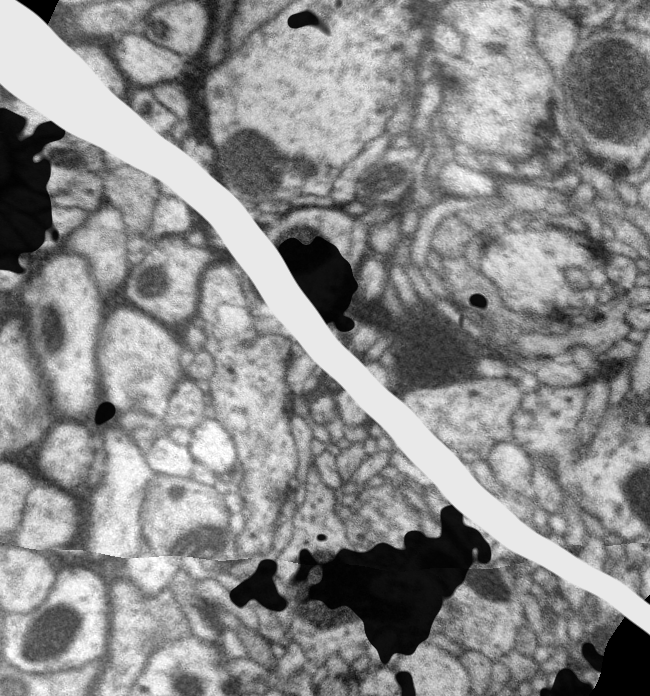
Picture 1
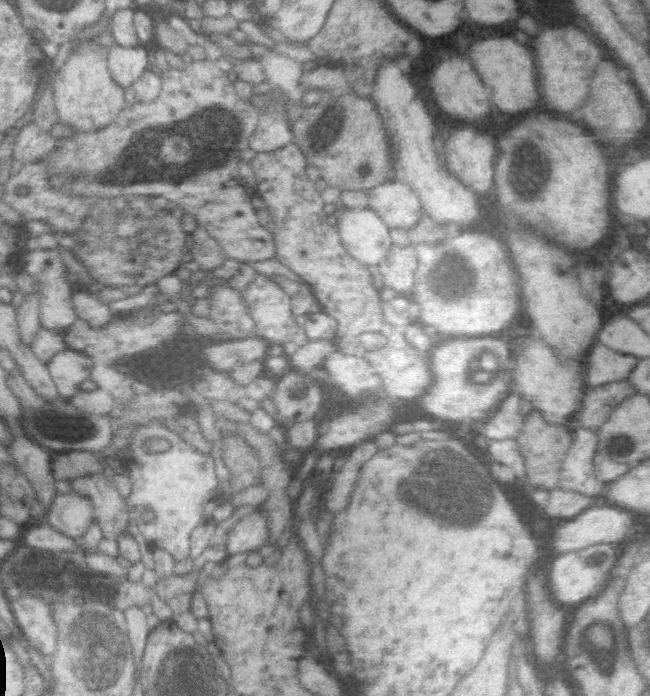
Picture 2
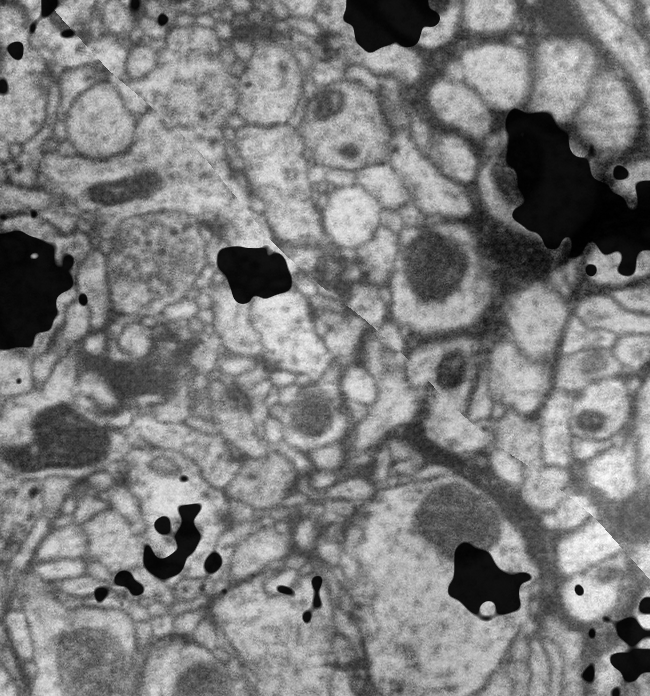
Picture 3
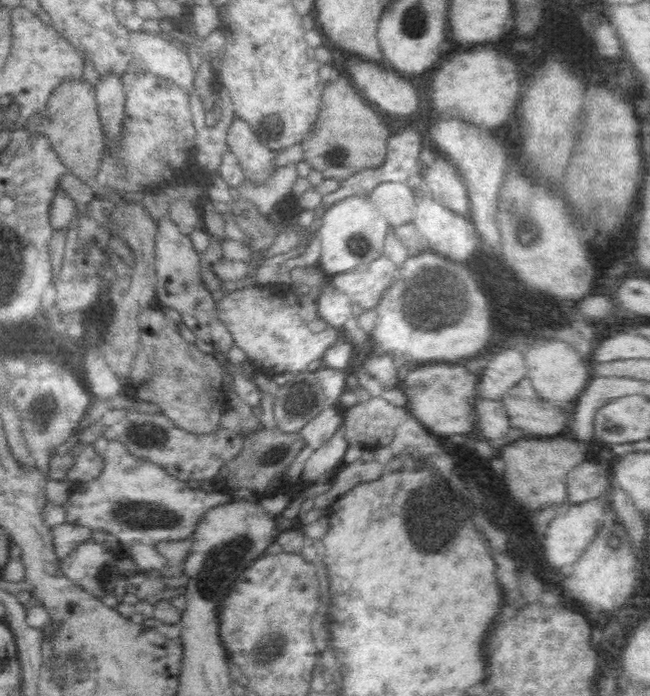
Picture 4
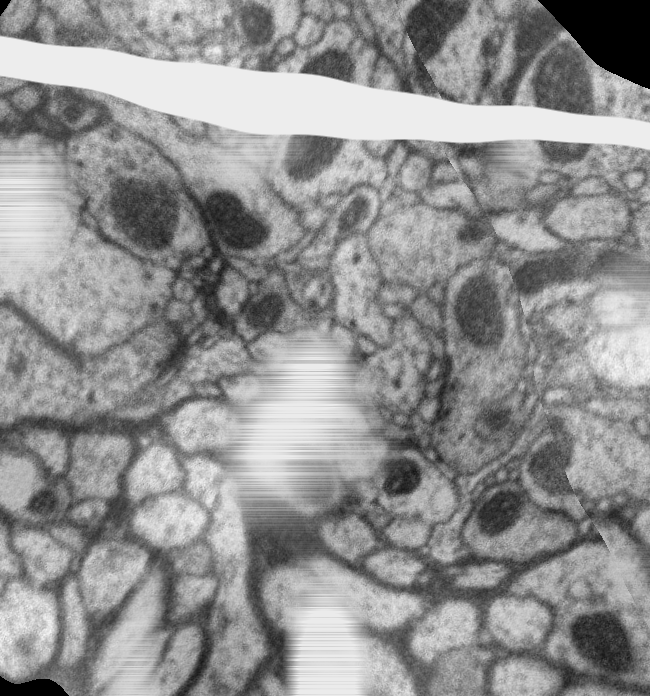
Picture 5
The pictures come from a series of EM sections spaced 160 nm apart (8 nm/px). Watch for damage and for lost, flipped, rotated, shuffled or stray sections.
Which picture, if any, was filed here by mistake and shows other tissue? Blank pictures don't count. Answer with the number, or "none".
none

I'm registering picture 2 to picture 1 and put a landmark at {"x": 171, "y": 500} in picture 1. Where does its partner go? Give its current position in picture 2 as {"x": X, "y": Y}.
{"x": 372, "y": 163}

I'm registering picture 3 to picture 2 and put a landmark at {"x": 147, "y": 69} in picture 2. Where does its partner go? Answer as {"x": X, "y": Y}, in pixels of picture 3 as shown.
{"x": 137, "y": 53}

